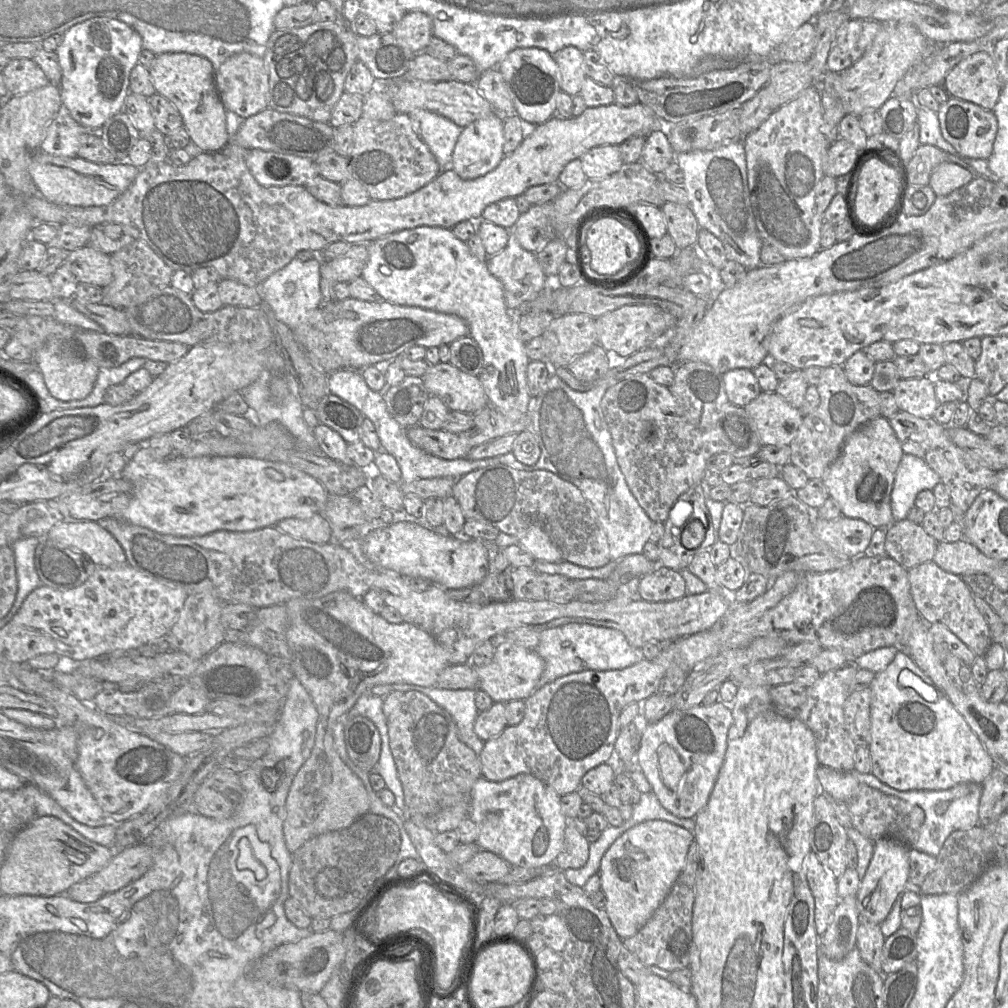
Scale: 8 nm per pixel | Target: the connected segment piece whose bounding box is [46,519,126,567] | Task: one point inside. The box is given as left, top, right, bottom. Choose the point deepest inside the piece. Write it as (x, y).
(91, 538)

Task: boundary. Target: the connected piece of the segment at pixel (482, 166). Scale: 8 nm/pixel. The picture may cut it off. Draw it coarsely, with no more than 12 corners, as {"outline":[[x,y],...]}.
{"outline":[[496,111],[462,129],[451,169],[482,177],[503,159]]}

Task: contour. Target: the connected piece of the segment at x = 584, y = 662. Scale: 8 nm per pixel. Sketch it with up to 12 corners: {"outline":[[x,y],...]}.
{"outline":[[587,623],[540,632],[539,686],[643,657],[622,632]]}

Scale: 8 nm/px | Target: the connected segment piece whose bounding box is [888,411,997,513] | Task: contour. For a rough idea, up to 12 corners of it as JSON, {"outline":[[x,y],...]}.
{"outline":[[933,417],[888,420],[964,513],[997,472],[956,446]]}

